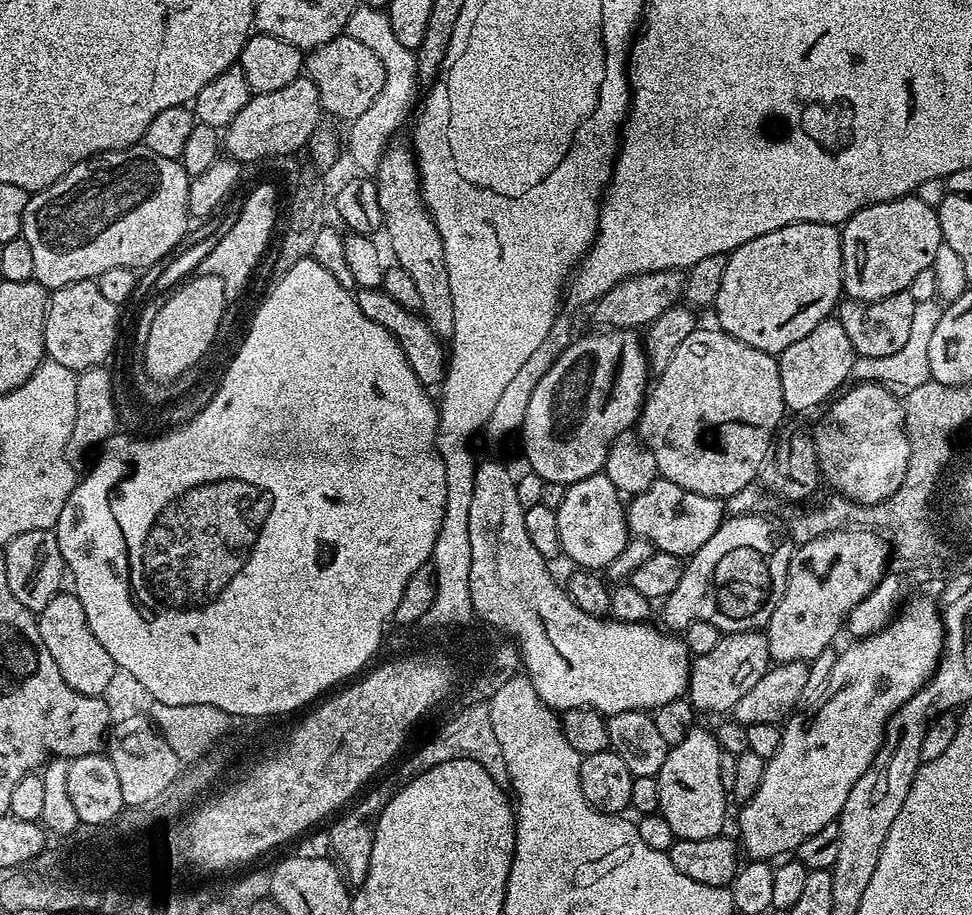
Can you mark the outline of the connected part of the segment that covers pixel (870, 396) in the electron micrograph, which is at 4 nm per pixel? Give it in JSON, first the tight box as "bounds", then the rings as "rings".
{"bounds":[812,382,912,504],"rings":[[[858,382],[845,389],[830,405],[824,418],[812,428],[823,479],[840,493],[860,504],[878,503],[894,492],[912,462],[912,442],[904,428],[901,399],[883,384]]]}

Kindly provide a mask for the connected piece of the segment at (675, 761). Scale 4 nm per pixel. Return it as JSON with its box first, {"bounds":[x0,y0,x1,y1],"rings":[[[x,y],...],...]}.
{"bounds":[655,726,730,840],"rings":[[[703,726],[692,728],[690,734],[682,738],[682,742],[673,744],[668,749],[666,762],[662,762],[662,770],[655,778],[658,782],[659,813],[666,818],[666,822],[670,822],[670,830],[677,840],[709,840],[725,831],[724,815],[728,812],[730,800],[722,786],[722,777],[718,774],[721,751],[715,735],[711,731],[707,732]]]}

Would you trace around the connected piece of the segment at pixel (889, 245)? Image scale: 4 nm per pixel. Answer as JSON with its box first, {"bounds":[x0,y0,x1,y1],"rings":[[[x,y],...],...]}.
{"bounds":[840,195,944,302],"rings":[[[916,195],[899,196],[896,200],[887,200],[874,206],[866,206],[845,220],[840,233],[842,242],[842,274],[844,275],[843,295],[850,300],[874,302],[890,298],[899,292],[907,292],[910,282],[922,270],[933,267],[936,255],[944,244],[944,235],[937,209],[926,206]]]}

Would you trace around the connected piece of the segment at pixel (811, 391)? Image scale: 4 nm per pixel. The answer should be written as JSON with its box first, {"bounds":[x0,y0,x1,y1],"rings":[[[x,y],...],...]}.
{"bounds":[778,318,854,413],"rings":[[[829,318],[818,322],[818,326],[814,326],[806,338],[794,342],[794,346],[786,346],[778,359],[785,409],[789,413],[808,412],[823,400],[831,401],[849,383],[854,353],[839,319]]]}

